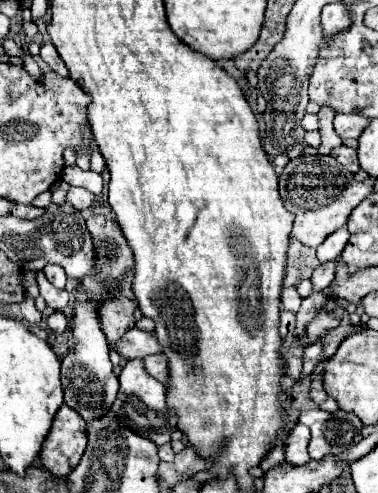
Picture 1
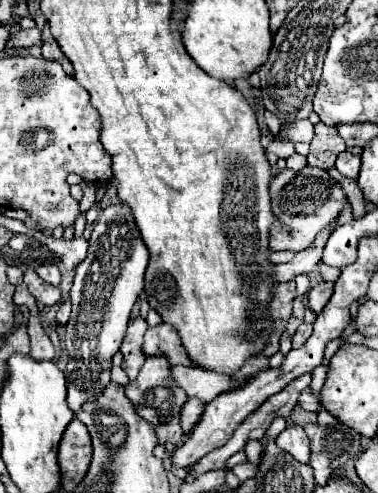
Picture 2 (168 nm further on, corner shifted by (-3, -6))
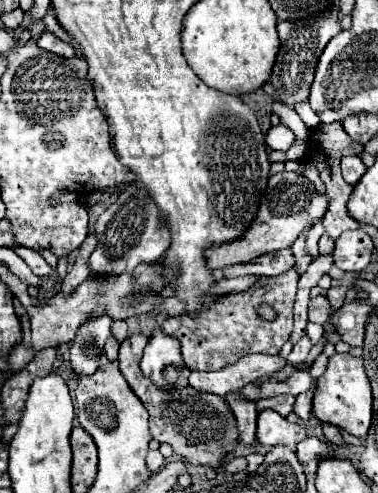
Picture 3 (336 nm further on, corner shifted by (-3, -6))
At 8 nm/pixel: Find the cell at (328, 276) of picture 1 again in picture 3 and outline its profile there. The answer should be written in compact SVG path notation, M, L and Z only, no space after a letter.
M317 294L309 302L309 322L325 324L327 318L331 316L331 304L325 294Z

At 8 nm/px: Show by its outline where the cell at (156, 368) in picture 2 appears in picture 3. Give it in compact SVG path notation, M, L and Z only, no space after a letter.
M155 330L143 360L141 360L141 372L151 378L159 390L173 390L187 386L189 368L185 366L179 350L179 342L173 336L163 334L161 330Z

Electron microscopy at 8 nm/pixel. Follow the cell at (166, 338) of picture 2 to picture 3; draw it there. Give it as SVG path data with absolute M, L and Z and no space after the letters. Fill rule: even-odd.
M287 270L273 278L263 278L251 290L219 298L213 306L209 306L195 318L187 314L167 318L161 330L181 342L181 354L189 370L221 370L251 352L279 354L281 346L289 340L289 334L293 330L293 302L297 280L299 274L295 270ZM261 304L267 304L277 312L275 320L263 320L257 314L257 308Z

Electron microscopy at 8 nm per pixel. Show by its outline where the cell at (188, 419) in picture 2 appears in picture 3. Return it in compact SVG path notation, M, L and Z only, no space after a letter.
M131 334L127 340L123 340L119 348L119 368L127 384L139 396L139 400L143 402L143 406L151 416L149 422L151 422L153 440L171 444L173 452L177 456L183 456L187 462L217 466L221 458L227 452L231 452L237 444L237 422L231 408L225 404L223 398L215 394L197 392L191 386L185 386L171 394L155 388L155 384L151 384L151 380L145 378L139 368L147 342L149 342L149 336L145 334Z

